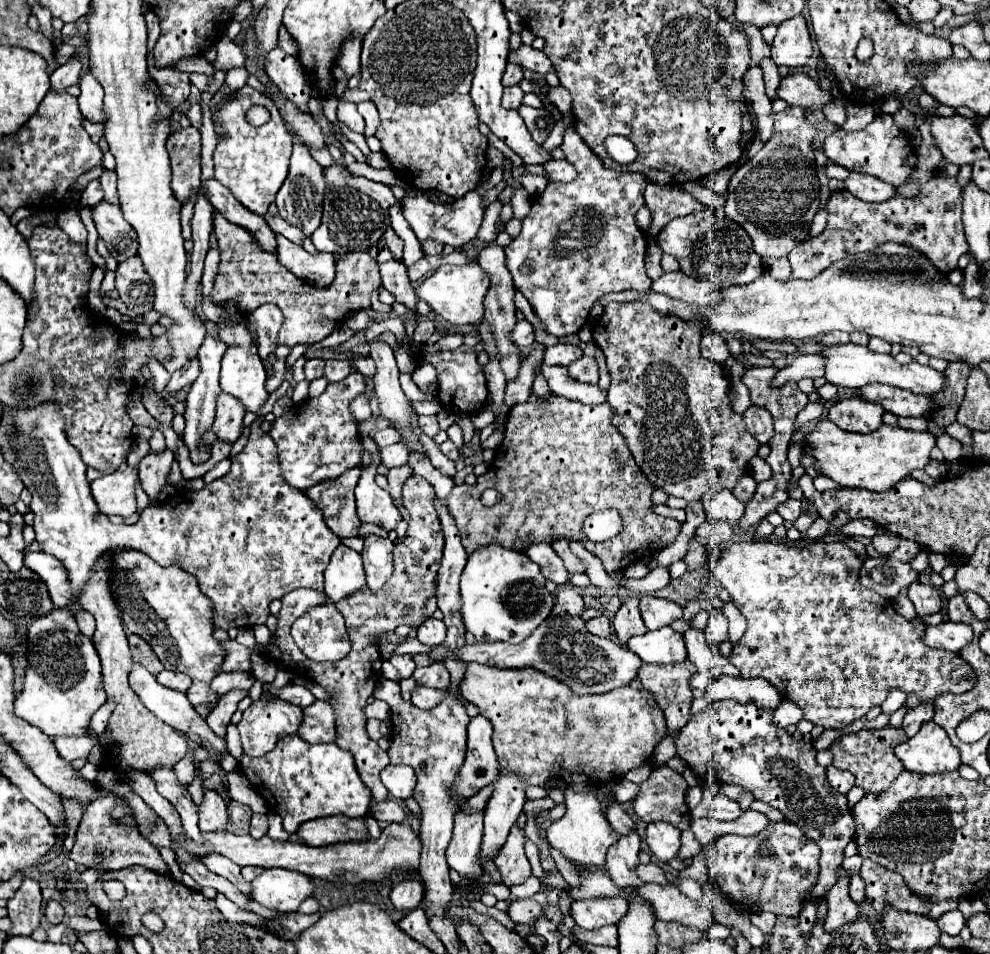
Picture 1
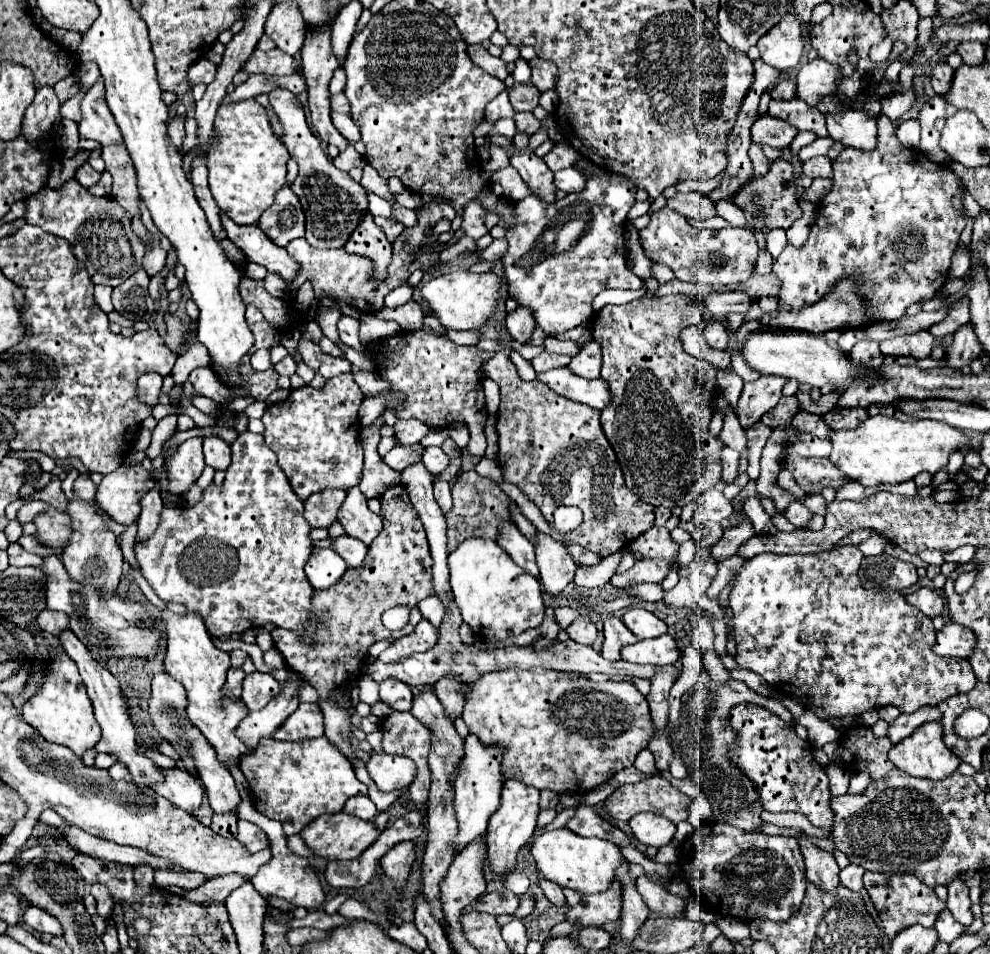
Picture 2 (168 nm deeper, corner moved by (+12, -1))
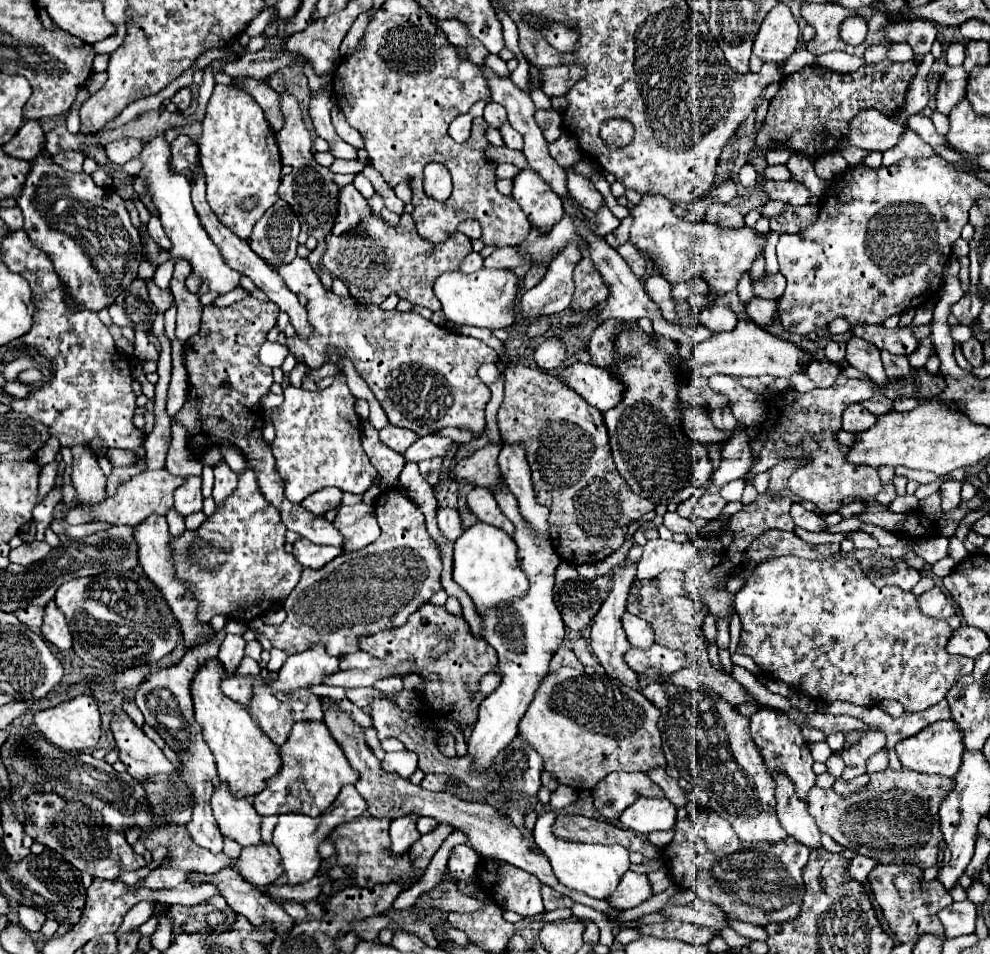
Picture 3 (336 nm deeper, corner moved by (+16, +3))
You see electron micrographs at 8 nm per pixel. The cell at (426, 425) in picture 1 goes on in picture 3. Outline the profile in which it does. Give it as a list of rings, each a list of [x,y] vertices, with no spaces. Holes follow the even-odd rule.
[[[388,424],[386,428],[380,430],[380,440],[384,440],[384,444],[388,444],[392,450],[396,450],[396,452],[400,452],[400,454],[402,454],[416,438],[418,438],[418,436],[416,436],[412,430],[400,428],[400,426],[392,426],[392,424]]]

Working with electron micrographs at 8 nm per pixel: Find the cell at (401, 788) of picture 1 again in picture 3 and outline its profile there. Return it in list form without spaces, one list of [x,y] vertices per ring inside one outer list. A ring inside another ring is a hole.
[[[402,750],[402,752],[390,752],[386,754],[386,758],[382,760],[382,770],[390,772],[390,774],[398,774],[402,778],[410,778],[418,768],[418,758],[414,752],[410,750]]]

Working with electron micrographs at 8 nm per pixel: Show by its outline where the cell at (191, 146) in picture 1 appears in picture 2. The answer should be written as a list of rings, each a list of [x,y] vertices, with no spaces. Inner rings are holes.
[[[174,116],[172,122],[168,124],[168,136],[172,140],[172,144],[180,150],[182,140],[184,140],[184,118],[186,116]]]

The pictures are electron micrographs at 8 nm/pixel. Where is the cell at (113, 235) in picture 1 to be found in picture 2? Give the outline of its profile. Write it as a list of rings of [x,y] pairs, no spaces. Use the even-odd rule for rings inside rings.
[[[74,178],[64,182],[60,188],[52,190],[44,186],[40,192],[26,200],[26,222],[40,226],[46,234],[64,238],[72,244],[76,260],[84,262],[90,280],[94,284],[104,284],[110,288],[120,286],[136,270],[142,268],[144,244],[132,232],[130,218],[124,208],[112,196],[94,196]]]

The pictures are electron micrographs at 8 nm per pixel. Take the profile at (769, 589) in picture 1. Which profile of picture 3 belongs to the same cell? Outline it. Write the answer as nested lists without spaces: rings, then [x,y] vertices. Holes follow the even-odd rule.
[[[780,556],[780,558],[770,558],[768,562],[762,562],[756,566],[756,570],[752,572],[752,576],[748,578],[748,582],[744,584],[744,588],[740,592],[736,592],[734,598],[734,608],[742,620],[742,632],[740,632],[740,644],[738,644],[738,652],[744,656],[750,656],[756,666],[762,670],[762,674],[768,680],[782,680],[786,684],[790,684],[796,692],[802,692],[818,702],[832,702],[832,700],[846,700],[852,704],[860,704],[860,706],[876,706],[878,702],[886,700],[898,700],[904,710],[908,712],[918,712],[918,710],[926,710],[928,706],[938,704],[946,692],[964,676],[972,674],[974,670],[974,660],[972,658],[964,658],[964,656],[952,656],[944,650],[944,644],[948,642],[948,638],[952,636],[952,628],[944,622],[944,620],[936,620],[936,618],[928,618],[926,614],[920,612],[918,608],[918,600],[912,592],[902,590],[900,586],[884,586],[878,588],[874,586],[860,570],[856,558],[850,556],[836,556],[836,558],[826,558],[826,560],[802,560],[798,556]]]

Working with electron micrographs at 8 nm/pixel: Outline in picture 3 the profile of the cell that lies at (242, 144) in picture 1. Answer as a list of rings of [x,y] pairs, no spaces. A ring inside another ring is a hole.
[[[216,84],[206,108],[204,132],[198,146],[200,164],[206,174],[206,200],[210,208],[236,236],[248,240],[252,226],[258,222],[264,210],[278,200],[282,162],[274,130],[266,122],[258,102],[248,92],[236,90],[234,86]],[[246,198],[258,200],[252,210],[244,210],[240,206]]]

